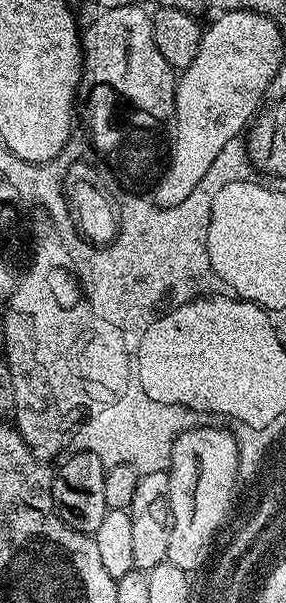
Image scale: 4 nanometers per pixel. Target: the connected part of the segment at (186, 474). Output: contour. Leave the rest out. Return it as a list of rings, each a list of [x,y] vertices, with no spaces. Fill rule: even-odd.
[[[198,427],[186,430],[172,447],[172,465],[168,467],[170,478],[170,510],[172,511],[172,533],[167,563],[178,566],[178,570],[198,570],[203,548],[210,546],[208,538],[219,523],[227,508],[231,491],[236,457],[239,456],[237,437],[224,436],[220,428]]]

